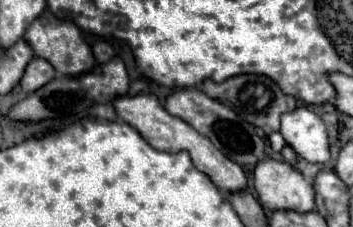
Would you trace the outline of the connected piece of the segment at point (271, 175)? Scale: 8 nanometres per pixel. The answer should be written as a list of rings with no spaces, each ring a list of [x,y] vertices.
[[[261,160],[261,164],[255,166],[253,186],[261,204],[269,210],[315,210],[315,192],[311,182],[283,160]]]

